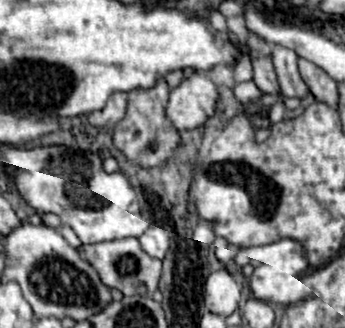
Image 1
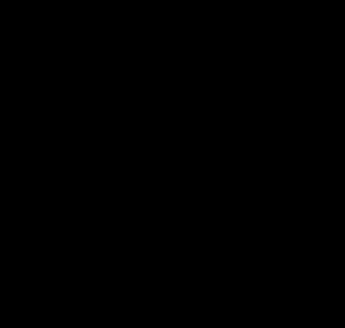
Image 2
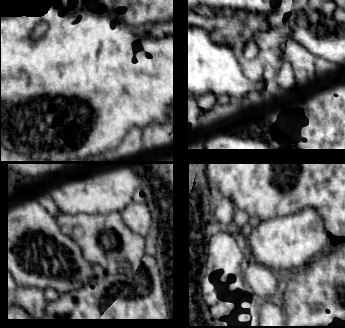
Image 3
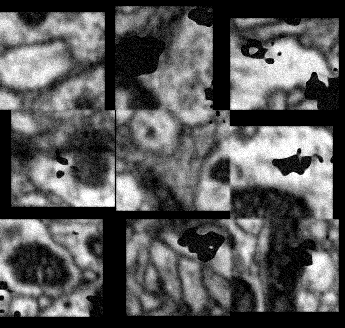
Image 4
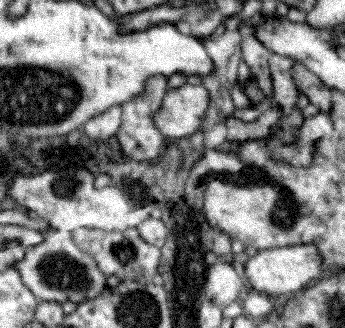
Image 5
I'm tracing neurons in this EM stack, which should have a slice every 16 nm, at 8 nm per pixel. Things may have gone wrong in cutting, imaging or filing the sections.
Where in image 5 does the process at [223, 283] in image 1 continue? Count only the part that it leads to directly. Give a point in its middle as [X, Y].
[224, 287]

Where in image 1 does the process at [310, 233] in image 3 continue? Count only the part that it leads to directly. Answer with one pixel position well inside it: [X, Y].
[286, 282]

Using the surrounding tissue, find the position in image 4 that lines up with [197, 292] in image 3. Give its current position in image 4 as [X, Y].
[291, 306]

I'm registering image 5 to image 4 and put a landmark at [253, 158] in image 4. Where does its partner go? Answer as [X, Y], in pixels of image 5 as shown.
[24, 37]

